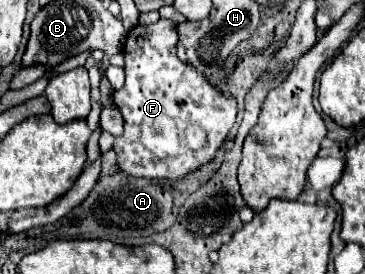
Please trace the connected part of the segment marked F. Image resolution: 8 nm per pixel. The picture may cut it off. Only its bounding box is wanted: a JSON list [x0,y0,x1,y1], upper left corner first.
[112,18,238,180]

